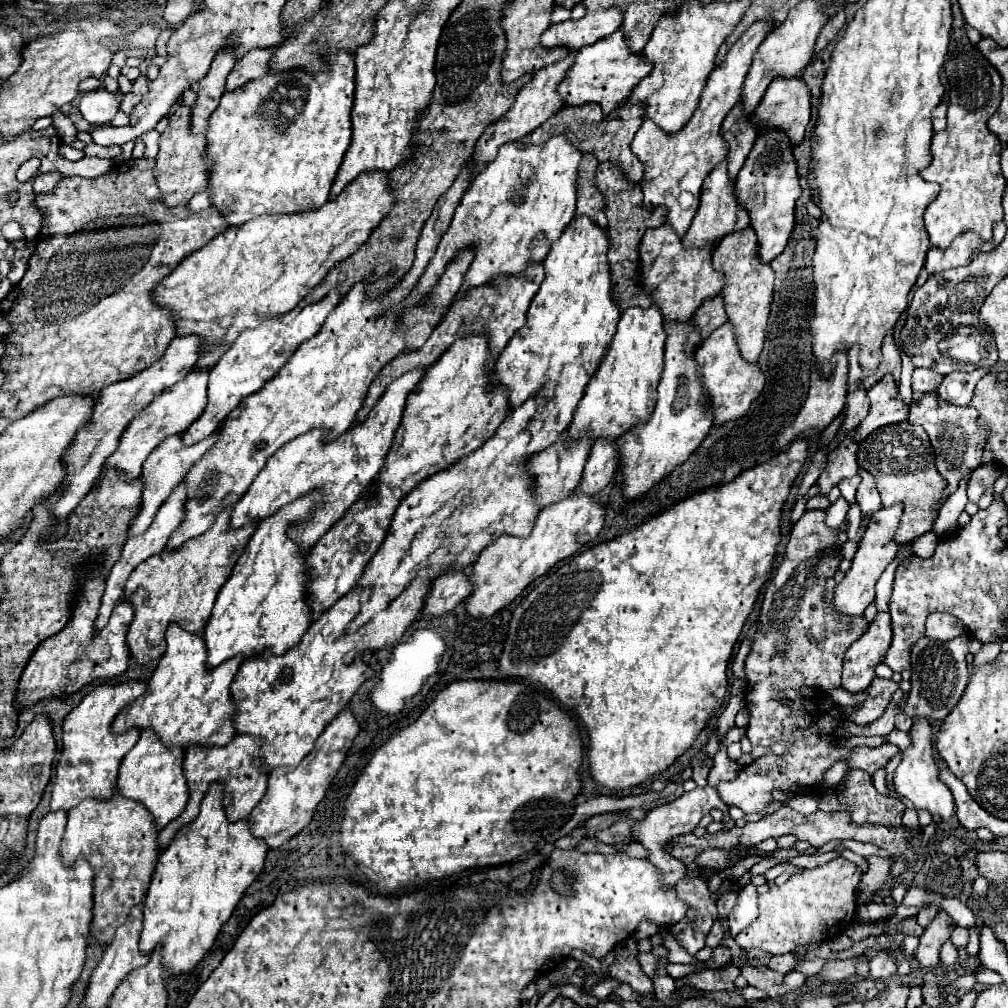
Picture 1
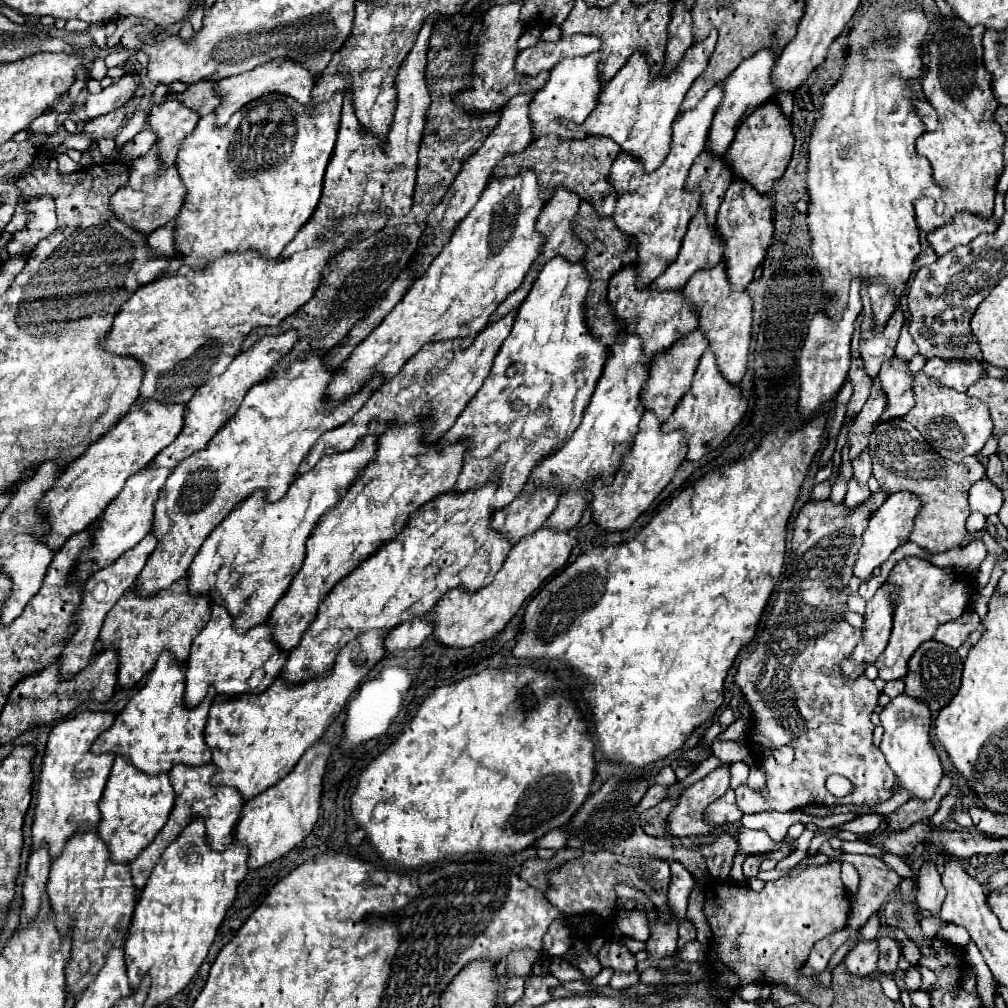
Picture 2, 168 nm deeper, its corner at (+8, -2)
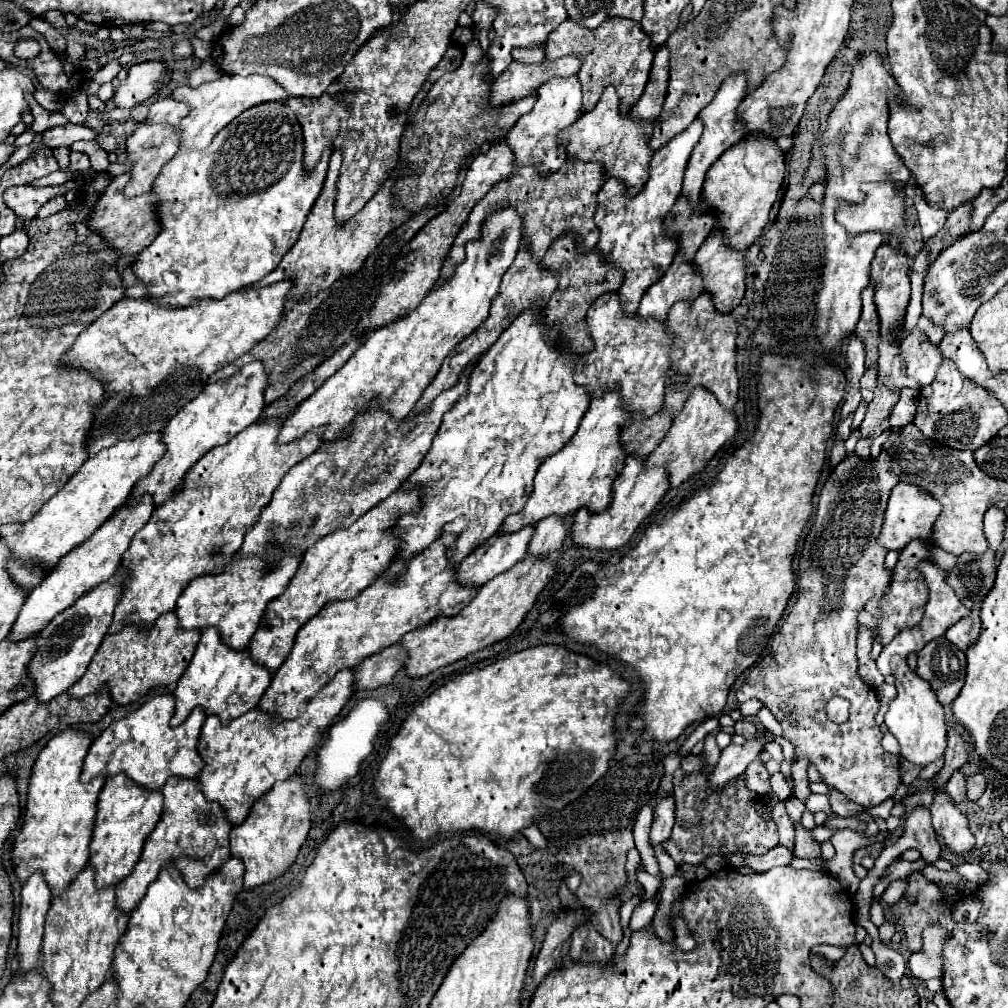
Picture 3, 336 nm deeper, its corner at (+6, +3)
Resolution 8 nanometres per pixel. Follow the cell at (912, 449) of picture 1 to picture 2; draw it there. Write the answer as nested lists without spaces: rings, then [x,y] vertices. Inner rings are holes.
[[[902,418],[880,422],[870,436],[868,448],[872,454],[874,476],[882,488],[886,488],[890,494],[910,490],[912,494],[922,498],[922,510],[918,512],[918,518],[914,522],[910,542],[916,542],[928,552],[946,552],[956,546],[964,546],[966,518],[970,514],[968,490],[974,482],[986,478],[986,468],[980,464],[980,460],[976,456],[966,456],[956,464],[942,458],[918,434],[918,430]],[[930,474],[936,474],[936,478],[930,478]]]

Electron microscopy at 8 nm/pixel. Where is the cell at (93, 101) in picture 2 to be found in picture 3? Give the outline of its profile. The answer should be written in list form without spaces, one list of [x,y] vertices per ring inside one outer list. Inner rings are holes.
[[[144,61],[132,65],[128,77],[120,81],[118,89],[114,91],[112,103],[122,109],[132,109],[134,105],[144,103],[160,87],[162,75],[164,75],[164,65],[160,61]]]

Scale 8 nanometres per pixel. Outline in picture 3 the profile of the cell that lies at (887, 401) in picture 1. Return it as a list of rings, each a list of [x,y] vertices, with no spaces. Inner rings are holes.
[[[908,335],[902,341],[900,357],[906,367],[906,375],[914,377],[920,383],[920,387],[930,385],[938,365],[942,363],[940,349],[934,347],[928,339],[922,339],[918,335]]]

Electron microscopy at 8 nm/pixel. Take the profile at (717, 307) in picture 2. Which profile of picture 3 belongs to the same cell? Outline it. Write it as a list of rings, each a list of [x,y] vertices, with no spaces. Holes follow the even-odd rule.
[[[700,293],[694,301],[678,301],[668,313],[668,331],[676,335],[676,345],[684,349],[684,357],[678,359],[668,371],[664,405],[674,409],[674,415],[684,407],[690,391],[696,385],[706,387],[716,395],[720,405],[732,409],[738,401],[738,373],[736,373],[736,335],[738,321],[732,313],[720,313],[714,307],[710,293]]]

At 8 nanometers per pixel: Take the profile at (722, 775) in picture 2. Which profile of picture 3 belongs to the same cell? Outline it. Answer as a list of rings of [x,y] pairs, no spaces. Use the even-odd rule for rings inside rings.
[[[760,733],[756,739],[750,739],[744,745],[730,743],[726,749],[722,749],[720,761],[708,777],[708,789],[722,791],[728,781],[740,777],[744,773],[744,769],[748,767],[748,763],[752,763],[756,759],[756,755],[762,751],[764,741],[772,741],[772,735]]]

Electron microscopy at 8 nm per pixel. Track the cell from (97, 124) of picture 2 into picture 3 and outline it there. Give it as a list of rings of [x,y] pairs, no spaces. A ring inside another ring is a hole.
[[[62,125],[62,127],[52,127],[48,131],[44,131],[42,135],[42,143],[50,149],[60,147],[60,145],[72,145],[74,141],[94,141],[96,139],[96,129],[90,125]]]

